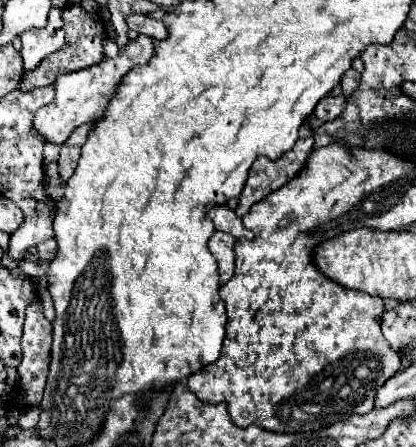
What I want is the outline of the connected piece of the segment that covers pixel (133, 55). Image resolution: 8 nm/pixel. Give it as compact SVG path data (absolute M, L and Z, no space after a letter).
M138 36L134 42L128 42L128 46L124 50L120 50L118 60L102 60L100 64L94 64L90 68L78 70L74 74L66 74L60 76L56 86L56 98L54 102L42 106L36 116L34 116L34 128L36 132L52 144L66 144L66 140L70 138L70 134L80 126L80 124L90 124L94 120L100 120L106 104L110 102L112 92L116 92L118 84L122 82L122 76L126 76L126 72L130 72L136 64L148 64L148 60L152 58L154 46L152 46L152 38L150 36Z

